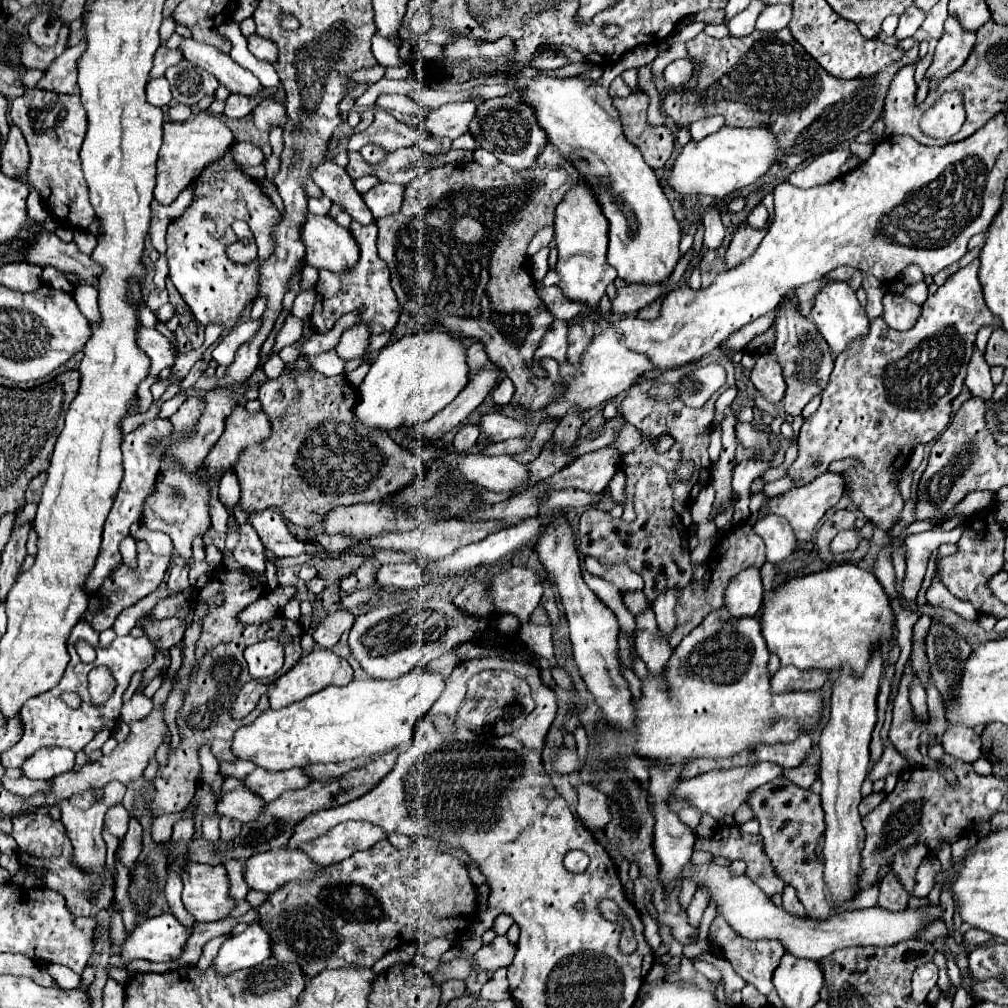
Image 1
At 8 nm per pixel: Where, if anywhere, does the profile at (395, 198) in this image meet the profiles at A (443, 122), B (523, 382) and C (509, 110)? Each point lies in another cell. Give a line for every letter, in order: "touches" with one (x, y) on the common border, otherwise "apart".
A: apart
B: touches (399, 208)
C: apart

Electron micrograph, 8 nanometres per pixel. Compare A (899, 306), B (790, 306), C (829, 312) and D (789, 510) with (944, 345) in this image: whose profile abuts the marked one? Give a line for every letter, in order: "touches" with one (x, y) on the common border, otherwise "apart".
A: touches (898, 329)
B: touches (829, 375)
C: touches (853, 340)
D: touches (812, 479)

